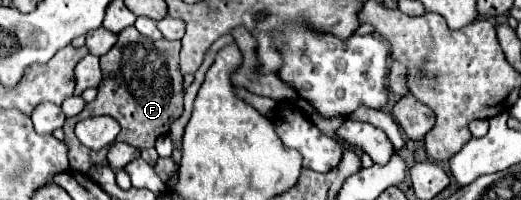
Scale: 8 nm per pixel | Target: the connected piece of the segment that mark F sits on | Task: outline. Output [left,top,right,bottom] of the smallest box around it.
[63,26,183,174]

